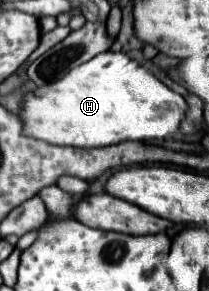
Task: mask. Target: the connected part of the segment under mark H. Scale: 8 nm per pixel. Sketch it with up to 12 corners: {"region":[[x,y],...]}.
{"region":[[125,52],[25,96],[25,134],[165,140],[187,100]]}

